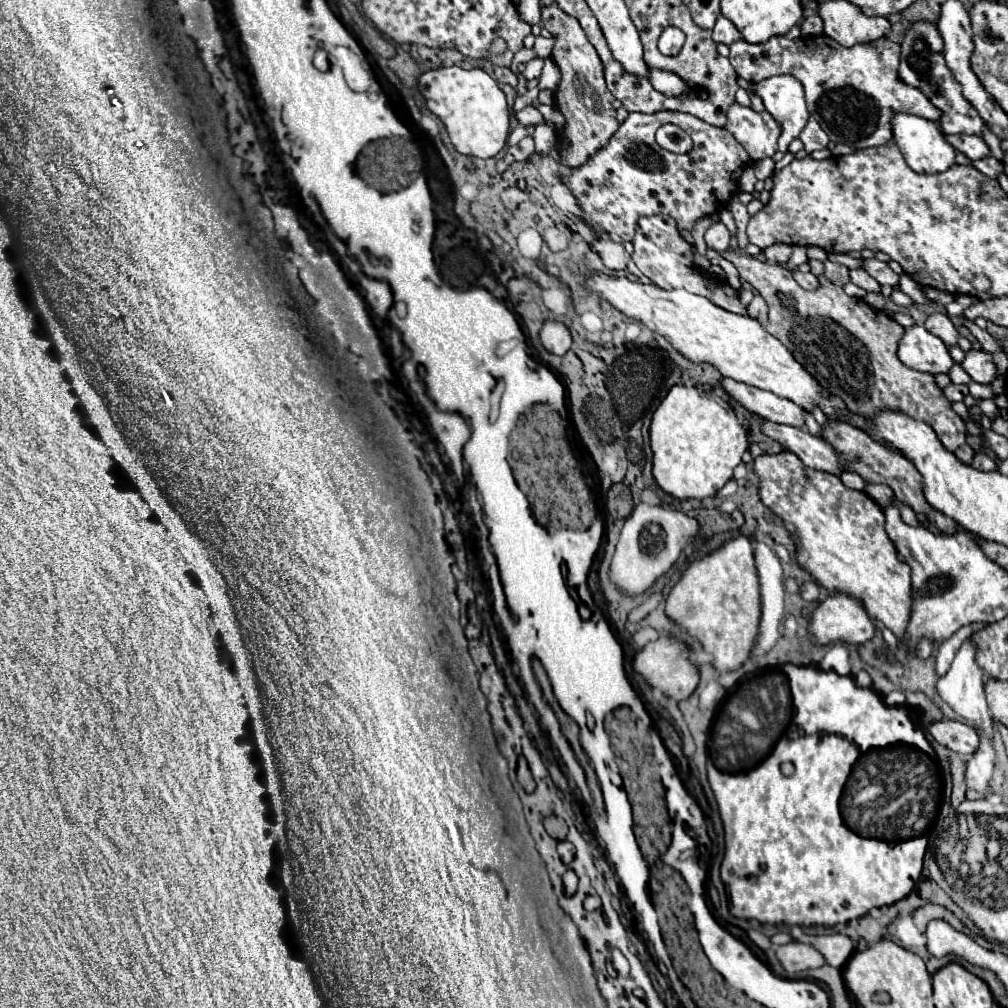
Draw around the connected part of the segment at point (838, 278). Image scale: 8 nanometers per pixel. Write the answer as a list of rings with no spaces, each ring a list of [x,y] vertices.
[[[829,259],[825,261],[825,277],[833,283],[833,285],[839,285],[843,287],[845,283],[849,283],[849,269],[845,265],[839,265],[839,263],[831,263]]]

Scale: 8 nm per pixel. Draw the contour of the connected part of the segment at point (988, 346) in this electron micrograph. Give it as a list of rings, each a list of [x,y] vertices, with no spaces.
[[[963,317],[963,325],[965,325],[965,327],[971,331],[971,335],[981,343],[981,349],[983,349],[983,351],[987,351],[987,353],[995,353],[995,351],[999,351],[997,341],[995,341],[995,339],[993,339],[985,329],[977,327],[975,321],[969,321],[969,319]]]

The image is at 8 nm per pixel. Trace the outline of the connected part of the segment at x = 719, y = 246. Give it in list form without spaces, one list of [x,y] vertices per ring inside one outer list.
[[[715,223],[705,233],[705,241],[707,241],[707,247],[711,247],[711,249],[727,251],[729,249],[729,241],[731,241],[731,233],[723,223]]]

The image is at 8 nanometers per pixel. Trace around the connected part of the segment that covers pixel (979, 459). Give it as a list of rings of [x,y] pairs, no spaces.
[[[977,453],[971,465],[977,467],[977,469],[981,469],[981,471],[995,471],[995,469],[997,469],[995,461],[993,461],[989,455],[985,455],[985,453]]]

